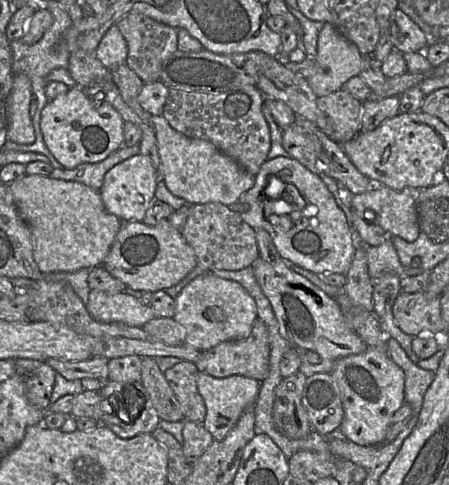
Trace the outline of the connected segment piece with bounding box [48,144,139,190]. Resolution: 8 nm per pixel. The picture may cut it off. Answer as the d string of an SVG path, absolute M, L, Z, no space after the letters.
M138 144L133 146L122 145L100 162L83 163L72 169L54 169L48 177L52 179L80 182L95 190L99 190L103 185L105 174L113 166L138 153Z

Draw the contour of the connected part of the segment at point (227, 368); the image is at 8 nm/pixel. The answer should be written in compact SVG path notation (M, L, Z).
M256 319L250 335L240 341L225 341L217 346L202 351L200 358L194 363L200 372L216 378L231 375L242 375L262 382L269 375L270 344L266 325Z

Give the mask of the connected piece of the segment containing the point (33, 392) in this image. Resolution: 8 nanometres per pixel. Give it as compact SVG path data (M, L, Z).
M18 358L14 360L15 370L25 385L28 402L43 411L50 405L55 382L55 370L46 362Z

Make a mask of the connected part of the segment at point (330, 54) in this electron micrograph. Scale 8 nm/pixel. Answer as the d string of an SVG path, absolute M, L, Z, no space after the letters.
M331 22L325 23L318 36L314 58L317 72L306 79L317 97L339 91L350 78L359 75L364 66L364 58L357 46L346 39Z

